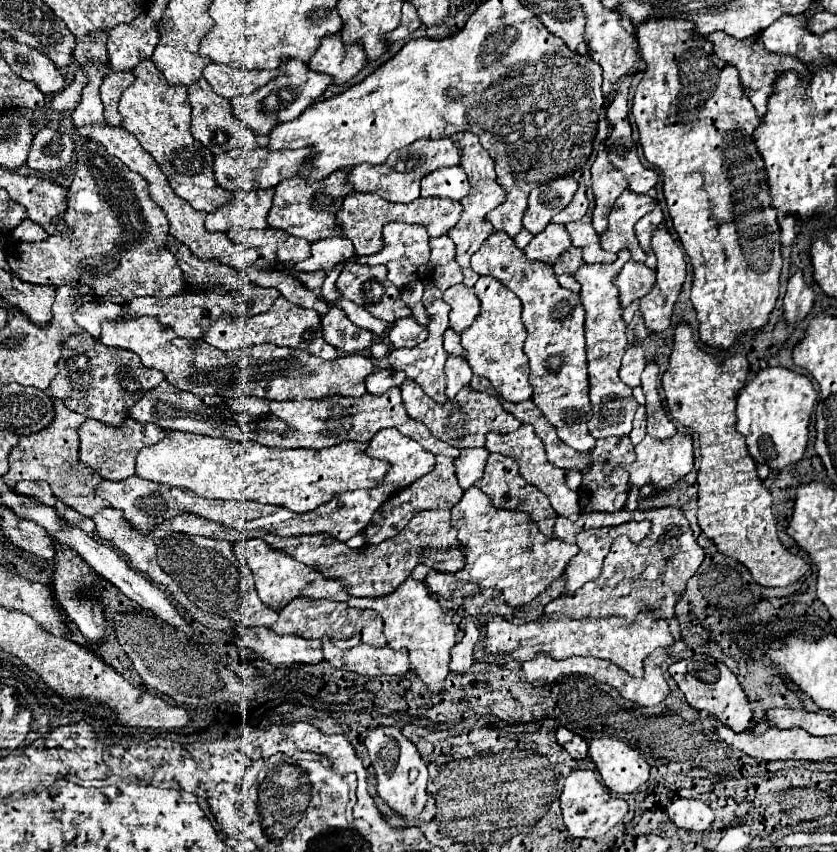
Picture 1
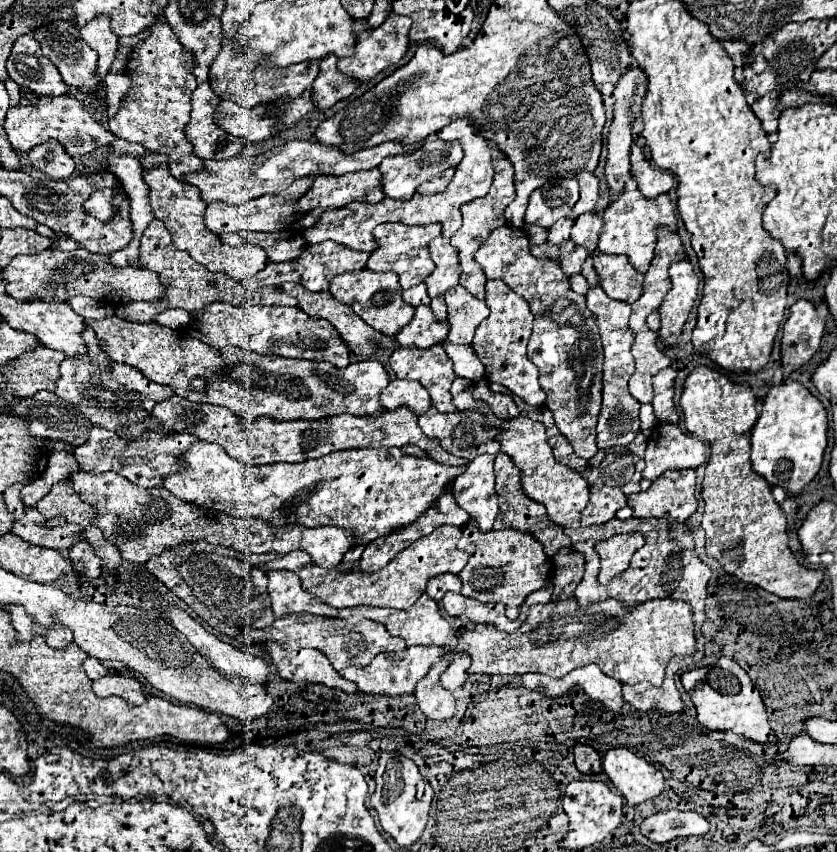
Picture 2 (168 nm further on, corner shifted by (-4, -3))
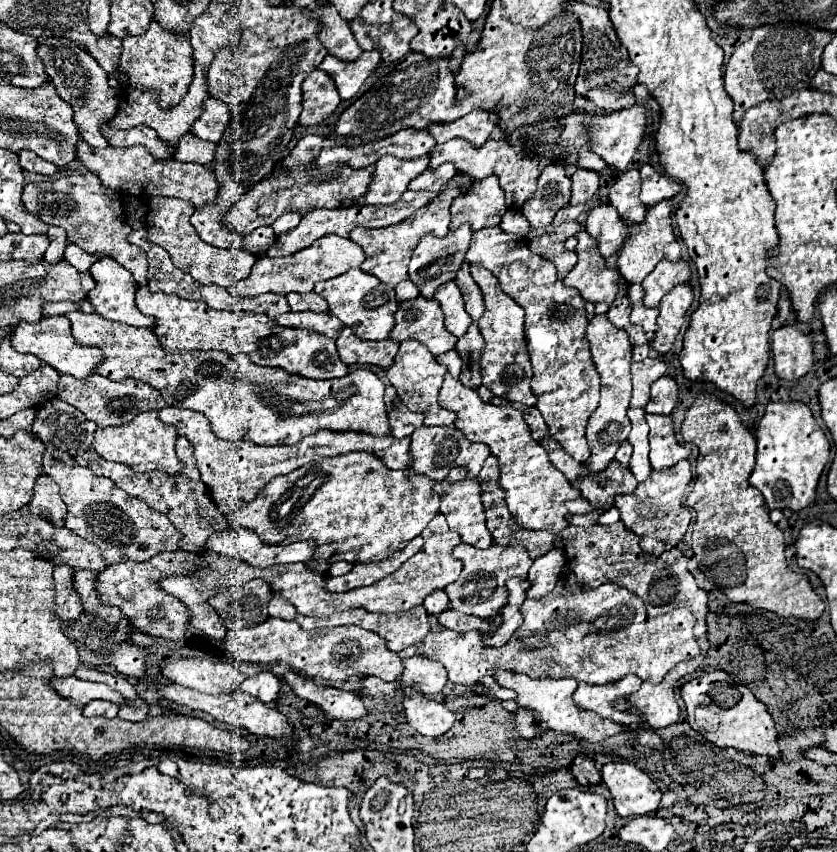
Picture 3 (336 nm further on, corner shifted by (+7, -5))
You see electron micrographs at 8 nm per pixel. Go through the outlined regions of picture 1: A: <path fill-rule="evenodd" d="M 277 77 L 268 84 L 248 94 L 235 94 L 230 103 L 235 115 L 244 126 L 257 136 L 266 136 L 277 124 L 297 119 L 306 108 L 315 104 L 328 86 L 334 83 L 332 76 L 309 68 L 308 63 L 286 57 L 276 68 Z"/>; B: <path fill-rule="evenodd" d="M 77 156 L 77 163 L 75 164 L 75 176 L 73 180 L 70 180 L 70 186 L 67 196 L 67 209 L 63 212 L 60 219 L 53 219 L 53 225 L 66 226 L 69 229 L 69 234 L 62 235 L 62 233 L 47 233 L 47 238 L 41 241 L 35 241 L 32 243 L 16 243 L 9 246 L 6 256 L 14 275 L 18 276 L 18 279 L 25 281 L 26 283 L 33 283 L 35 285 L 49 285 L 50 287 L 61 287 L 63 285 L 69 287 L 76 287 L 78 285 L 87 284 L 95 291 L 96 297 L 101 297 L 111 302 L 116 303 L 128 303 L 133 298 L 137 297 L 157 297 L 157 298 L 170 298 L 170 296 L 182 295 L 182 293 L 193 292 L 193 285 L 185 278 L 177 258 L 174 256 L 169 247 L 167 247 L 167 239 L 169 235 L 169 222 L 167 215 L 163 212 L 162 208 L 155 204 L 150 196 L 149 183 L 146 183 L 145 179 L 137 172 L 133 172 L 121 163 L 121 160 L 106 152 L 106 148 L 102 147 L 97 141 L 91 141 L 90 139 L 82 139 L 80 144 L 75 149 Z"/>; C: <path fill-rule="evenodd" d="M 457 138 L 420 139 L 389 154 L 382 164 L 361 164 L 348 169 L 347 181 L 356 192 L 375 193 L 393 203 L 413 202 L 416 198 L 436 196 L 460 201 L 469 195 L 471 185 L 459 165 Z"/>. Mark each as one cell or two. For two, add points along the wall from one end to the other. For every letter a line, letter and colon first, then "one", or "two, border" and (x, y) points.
A: one
B: one
C: two, border (458, 165), (441, 166), (430, 171), (419, 183), (420, 195)

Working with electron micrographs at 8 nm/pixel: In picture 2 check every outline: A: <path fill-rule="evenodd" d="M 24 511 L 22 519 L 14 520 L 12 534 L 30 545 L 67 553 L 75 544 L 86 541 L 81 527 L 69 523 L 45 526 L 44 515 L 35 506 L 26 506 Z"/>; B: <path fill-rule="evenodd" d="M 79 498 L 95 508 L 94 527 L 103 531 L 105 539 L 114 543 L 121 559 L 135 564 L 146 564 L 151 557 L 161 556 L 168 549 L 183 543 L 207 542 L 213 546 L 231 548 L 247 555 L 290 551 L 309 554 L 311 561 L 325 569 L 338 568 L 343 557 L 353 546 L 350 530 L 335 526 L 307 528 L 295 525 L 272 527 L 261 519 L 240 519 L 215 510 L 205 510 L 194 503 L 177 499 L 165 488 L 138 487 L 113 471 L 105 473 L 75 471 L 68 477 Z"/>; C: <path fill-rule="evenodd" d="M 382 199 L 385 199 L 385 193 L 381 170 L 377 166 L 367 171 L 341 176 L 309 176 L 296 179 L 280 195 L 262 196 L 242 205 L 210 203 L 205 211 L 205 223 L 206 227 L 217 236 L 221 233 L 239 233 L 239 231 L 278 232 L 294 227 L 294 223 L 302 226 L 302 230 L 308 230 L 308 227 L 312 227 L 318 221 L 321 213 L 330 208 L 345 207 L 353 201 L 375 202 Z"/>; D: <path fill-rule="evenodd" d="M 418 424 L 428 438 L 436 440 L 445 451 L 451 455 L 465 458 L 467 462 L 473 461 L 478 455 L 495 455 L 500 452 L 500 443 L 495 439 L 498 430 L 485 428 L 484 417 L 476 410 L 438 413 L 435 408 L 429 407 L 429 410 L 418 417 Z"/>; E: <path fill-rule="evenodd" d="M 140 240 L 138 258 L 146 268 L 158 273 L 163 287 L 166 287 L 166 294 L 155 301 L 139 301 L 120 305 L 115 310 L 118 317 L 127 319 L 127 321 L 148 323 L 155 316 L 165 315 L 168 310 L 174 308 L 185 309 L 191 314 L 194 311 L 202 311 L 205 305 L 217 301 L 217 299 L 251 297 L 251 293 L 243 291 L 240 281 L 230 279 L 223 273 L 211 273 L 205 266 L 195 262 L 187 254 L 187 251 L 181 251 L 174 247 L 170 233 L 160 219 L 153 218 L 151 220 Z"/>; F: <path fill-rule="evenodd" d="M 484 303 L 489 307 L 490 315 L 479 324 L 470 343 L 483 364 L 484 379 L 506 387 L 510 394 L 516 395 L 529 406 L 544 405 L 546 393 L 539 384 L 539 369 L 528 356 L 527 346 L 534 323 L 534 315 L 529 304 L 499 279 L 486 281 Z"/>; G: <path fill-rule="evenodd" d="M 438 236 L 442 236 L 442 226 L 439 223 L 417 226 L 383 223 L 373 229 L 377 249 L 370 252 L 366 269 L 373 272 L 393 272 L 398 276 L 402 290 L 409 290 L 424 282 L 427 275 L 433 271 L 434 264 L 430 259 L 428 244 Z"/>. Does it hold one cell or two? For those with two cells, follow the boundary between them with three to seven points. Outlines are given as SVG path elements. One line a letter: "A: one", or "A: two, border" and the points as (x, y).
A: one
B: one
C: two, border (315, 177), (310, 187), (293, 205), (294, 222)
D: one
E: one
F: one
G: one

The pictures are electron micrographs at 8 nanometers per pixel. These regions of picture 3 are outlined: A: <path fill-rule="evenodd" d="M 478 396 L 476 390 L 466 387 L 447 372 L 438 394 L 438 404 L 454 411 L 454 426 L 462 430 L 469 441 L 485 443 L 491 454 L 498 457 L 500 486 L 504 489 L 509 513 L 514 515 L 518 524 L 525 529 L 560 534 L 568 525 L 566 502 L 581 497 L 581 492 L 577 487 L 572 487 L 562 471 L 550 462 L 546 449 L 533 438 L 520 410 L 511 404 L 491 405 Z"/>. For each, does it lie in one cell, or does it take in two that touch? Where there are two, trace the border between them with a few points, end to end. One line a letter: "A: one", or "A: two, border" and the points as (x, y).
A: one

